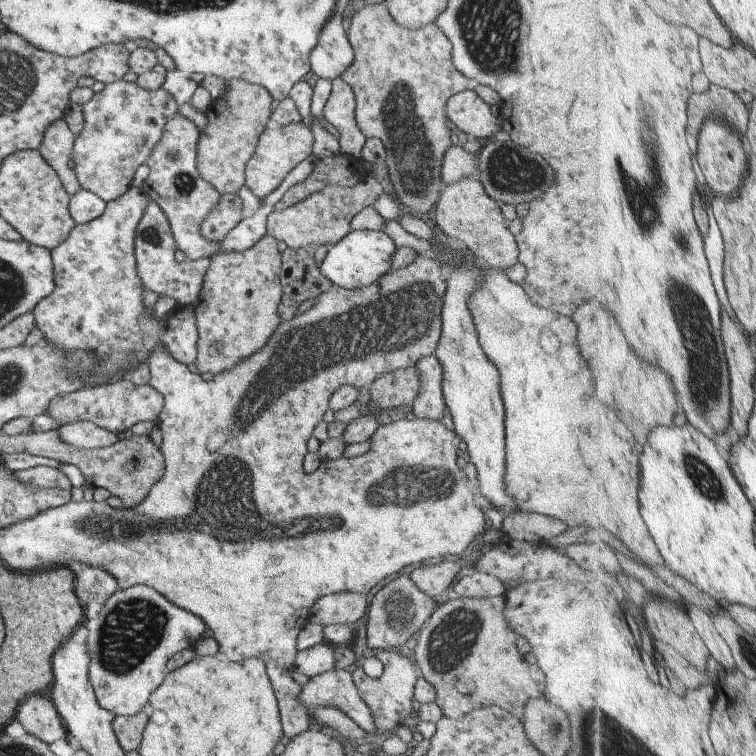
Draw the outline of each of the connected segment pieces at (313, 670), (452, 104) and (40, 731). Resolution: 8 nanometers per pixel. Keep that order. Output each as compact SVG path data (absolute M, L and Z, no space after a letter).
M320 643L314 648L299 651L294 660L294 668L308 677L313 677L336 669L334 660L336 660L336 656L334 656L332 644Z
M472 86L450 96L446 102L446 116L459 132L483 142L501 130L498 116L492 113L490 105L484 103Z
M39 693L26 697L16 710L15 719L28 734L35 735L46 744L52 744L68 734L56 705Z

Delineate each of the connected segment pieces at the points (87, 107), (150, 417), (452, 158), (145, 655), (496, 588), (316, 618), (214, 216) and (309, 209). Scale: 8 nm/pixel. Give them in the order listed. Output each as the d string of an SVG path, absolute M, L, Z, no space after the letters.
M123 79L108 83L102 91L94 93L91 100L81 107L84 122L82 132L75 136L71 159L74 162L80 188L93 192L107 203L122 196L131 187L136 170L147 162L150 152L164 134L166 122L172 116L176 116L179 107L176 100L163 86L149 91Z
M129 378L116 380L107 385L84 387L80 390L56 396L50 400L46 414L62 425L78 422L94 422L98 428L118 434L131 429L137 421L155 422L164 406L164 397L150 384L138 385Z
M452 144L446 150L444 160L442 160L441 177L443 184L454 184L454 182L460 182L462 178L475 175L477 166L475 157L463 145Z
M138 585L118 589L94 619L85 620L90 653L88 678L96 700L115 715L131 717L147 710L152 692L167 675L166 664L178 651L192 649L204 638L204 622L170 602L154 588Z
M477 570L473 574L460 578L453 590L460 598L497 597L504 595L505 584L498 578Z
M352 591L330 594L318 600L318 606L314 606L309 614L309 622L355 627L357 620L366 614L366 608L368 602L363 594Z
M221 195L218 206L202 220L200 232L210 242L222 242L228 232L246 215L247 211L238 195Z
M364 176L358 183L348 186L328 184L324 190L310 194L302 202L281 211L272 211L267 218L267 234L284 242L288 249L298 250L304 246L317 248L332 246L351 231L351 220L384 194L383 185L370 176Z

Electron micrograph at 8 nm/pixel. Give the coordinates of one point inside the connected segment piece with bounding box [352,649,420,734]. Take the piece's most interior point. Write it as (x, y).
(389, 697)

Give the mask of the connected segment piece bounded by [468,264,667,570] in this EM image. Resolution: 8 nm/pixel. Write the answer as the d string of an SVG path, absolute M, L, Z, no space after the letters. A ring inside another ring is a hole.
M483 264L482 278L482 284L470 294L468 306L480 346L500 374L500 394L506 408L506 492L524 512L560 518L570 526L569 531L574 528L610 528L609 536L616 545L623 546L644 565L663 570L667 560L642 514L642 470L636 438L604 398L602 402L592 398L592 374L580 354L574 322L566 318L564 328L564 318L552 318L544 308L532 304L522 285L510 281L502 270Z

